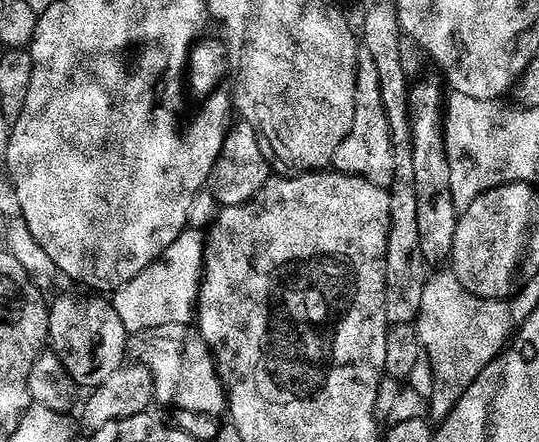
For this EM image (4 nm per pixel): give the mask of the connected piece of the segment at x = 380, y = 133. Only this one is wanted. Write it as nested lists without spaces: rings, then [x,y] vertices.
[[[363,46],[358,48],[358,64],[356,65],[356,109],[352,113],[352,129],[348,129],[348,137],[336,145],[333,170],[342,171],[345,175],[359,175],[372,185],[389,188],[392,181],[392,137],[388,131],[388,117],[384,115],[384,100],[380,97],[380,76],[376,73],[376,61],[372,61],[372,53]]]

